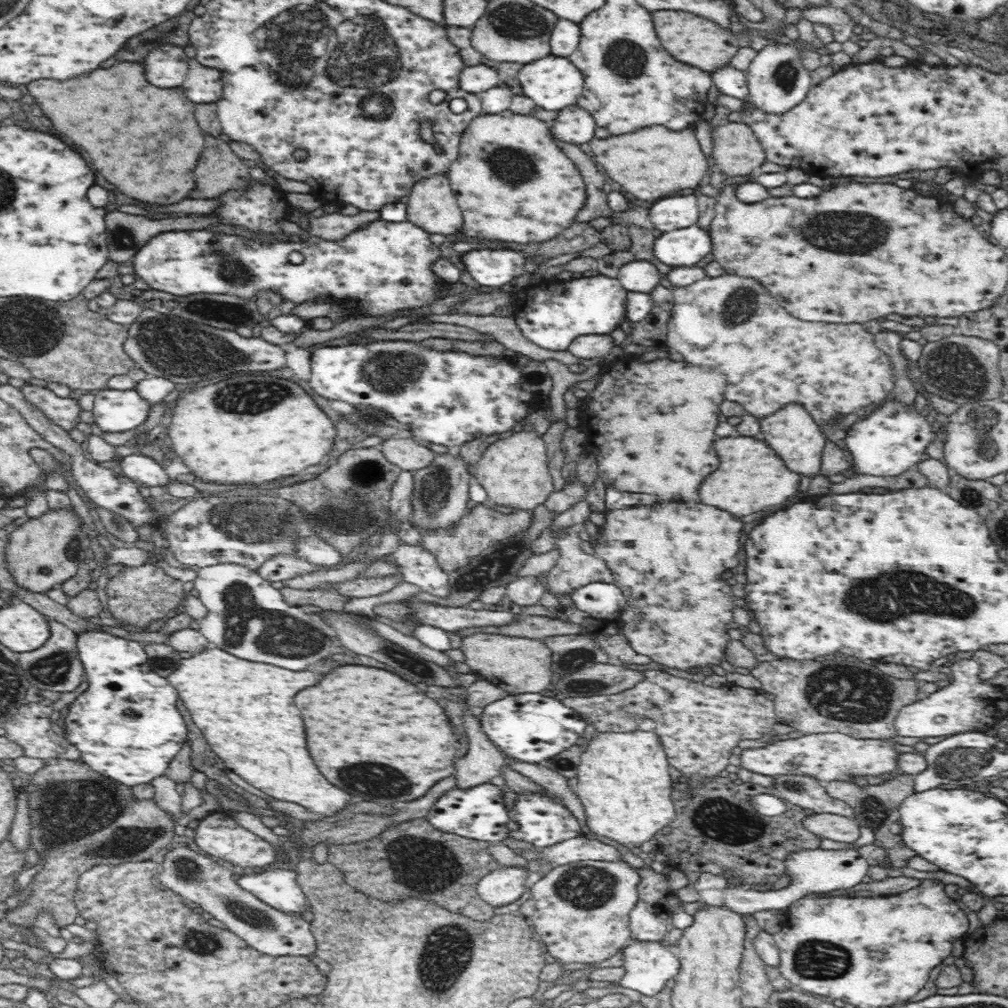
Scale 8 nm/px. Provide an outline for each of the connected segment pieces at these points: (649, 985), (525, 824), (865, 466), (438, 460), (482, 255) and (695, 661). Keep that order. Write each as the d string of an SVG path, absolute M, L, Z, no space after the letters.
M640 939L624 950L624 956L626 972L617 984L638 990L646 996L658 994L670 978L676 978L681 968L679 960L664 948L664 943Z
M544 795L516 796L515 808L510 810L510 819L518 822L518 830L510 832L509 837L518 841L533 844L535 848L547 848L560 842L583 835L580 822L577 822L564 804L557 802L554 797Z
M900 402L884 404L866 420L854 423L846 433L846 445L852 453L852 472L877 477L898 476L910 468L915 468L924 460L924 450L934 440L934 432L924 420L924 416L904 408Z
M451 449L444 454L435 454L434 460L424 468L412 470L413 493L411 505L413 508L411 517L425 528L437 528L447 526L448 523L458 522L463 514L468 511L468 481L472 477L468 464L458 455L458 449Z
M486 248L486 250L470 250L470 252L466 252L466 254L462 254L462 262L464 262L464 266L466 266L466 270L468 270L468 274L480 284L480 288L492 288L492 290L500 288L500 286L504 286L504 284L508 284L510 280L514 280L516 276L520 276L522 272L524 272L524 260L525 256L513 250L490 250L490 248Z
M670 498L670 502L650 506L614 508L614 512L606 514L604 536L594 544L596 554L612 573L612 582L626 597L619 620L633 649L649 656L656 665L683 671L718 664L726 655L731 640L726 634L726 624L732 622L735 596L732 596L730 586L720 580L720 574L743 562L738 554L744 524L728 512L704 506L696 500L698 498Z

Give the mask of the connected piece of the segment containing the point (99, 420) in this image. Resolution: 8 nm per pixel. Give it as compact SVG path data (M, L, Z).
M136 388L94 391L93 426L96 433L128 432L148 418L150 405Z

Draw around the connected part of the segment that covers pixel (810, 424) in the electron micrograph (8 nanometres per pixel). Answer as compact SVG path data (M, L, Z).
M788 404L782 410L762 417L760 424L766 444L772 446L772 450L778 450L782 458L786 458L786 466L790 466L790 470L806 476L820 474L820 458L828 440L822 436L823 432L818 424L800 404Z

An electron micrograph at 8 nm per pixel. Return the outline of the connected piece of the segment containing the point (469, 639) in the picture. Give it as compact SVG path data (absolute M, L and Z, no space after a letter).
M477 633L462 637L461 650L464 662L485 680L510 694L542 692L550 680L555 680L552 670L552 652L541 640L504 636L501 634Z

